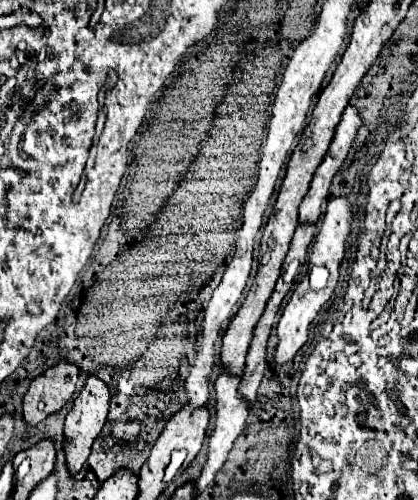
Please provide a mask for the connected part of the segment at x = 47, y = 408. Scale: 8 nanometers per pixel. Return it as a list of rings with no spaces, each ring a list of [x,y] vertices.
[[[62,359],[32,379],[28,393],[24,395],[24,421],[28,425],[38,425],[50,413],[60,411],[72,397],[78,375],[80,365]]]

